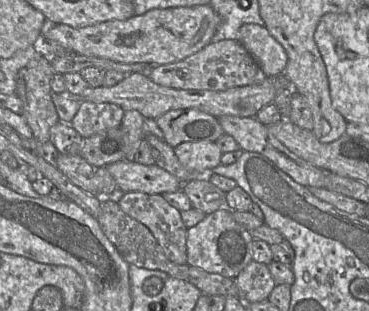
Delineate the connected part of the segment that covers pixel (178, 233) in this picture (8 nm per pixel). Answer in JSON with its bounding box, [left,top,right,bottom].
[118,192,187,265]

